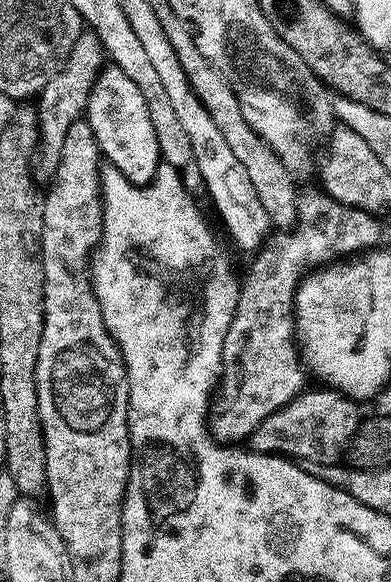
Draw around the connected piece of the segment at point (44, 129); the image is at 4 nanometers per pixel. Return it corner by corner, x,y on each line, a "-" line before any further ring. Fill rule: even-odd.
83,30
62,64
62,70
55,73
48,80
43,90
38,93
35,100
38,147
31,166
36,179
50,179
54,170
58,168
67,130
84,113
86,102
89,101
90,90
93,88
94,78
101,70
104,62
105,55
98,36
91,31

